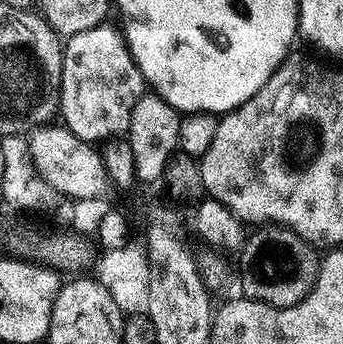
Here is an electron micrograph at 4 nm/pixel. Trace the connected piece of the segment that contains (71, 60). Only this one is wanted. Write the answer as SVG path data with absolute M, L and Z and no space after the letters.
M105 23L67 38L63 47L59 116L64 128L78 135L78 139L93 143L127 134L134 103L145 96L146 82L134 63L123 32L112 23Z

